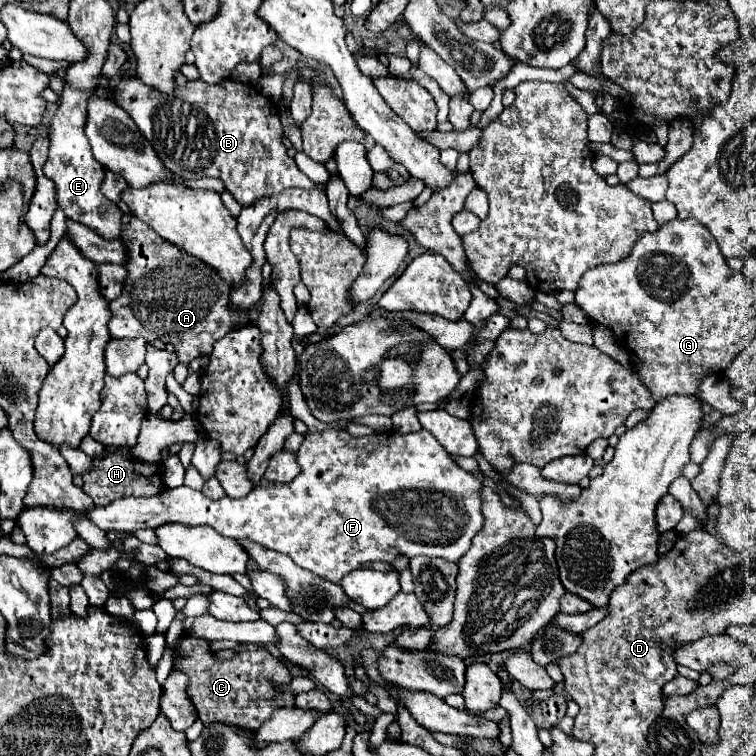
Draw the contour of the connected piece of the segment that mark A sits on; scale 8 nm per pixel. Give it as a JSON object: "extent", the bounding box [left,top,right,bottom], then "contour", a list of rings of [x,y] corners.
{"extent":[109,218,247,366],"contour":[[[131,218],[129,226],[121,232],[129,250],[129,278],[117,300],[109,304],[111,338],[145,338],[153,342],[159,338],[175,346],[179,360],[185,366],[203,352],[211,352],[213,344],[223,338],[233,326],[247,322],[247,312],[229,310],[229,284],[223,282],[207,264],[181,252],[157,236],[145,222]]]}

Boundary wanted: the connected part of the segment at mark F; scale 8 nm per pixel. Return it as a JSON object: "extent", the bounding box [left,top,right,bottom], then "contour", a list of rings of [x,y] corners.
{"extent":[86,430,481,582],"contour":[[[323,430],[305,436],[305,442],[297,450],[297,462],[301,472],[295,480],[285,484],[263,480],[245,498],[225,496],[221,500],[211,500],[189,486],[179,486],[165,488],[161,494],[151,498],[130,496],[107,506],[94,506],[86,511],[86,516],[102,530],[117,532],[157,528],[171,522],[187,526],[207,524],[227,538],[247,538],[269,550],[287,554],[297,566],[331,582],[339,582],[343,574],[349,574],[363,562],[391,562],[399,554],[407,558],[429,556],[459,562],[465,550],[469,550],[473,536],[481,530],[481,484],[473,478],[473,474],[465,472],[449,458],[445,448],[427,430],[413,434],[399,434],[391,430],[363,438],[351,436],[347,430]]]}

